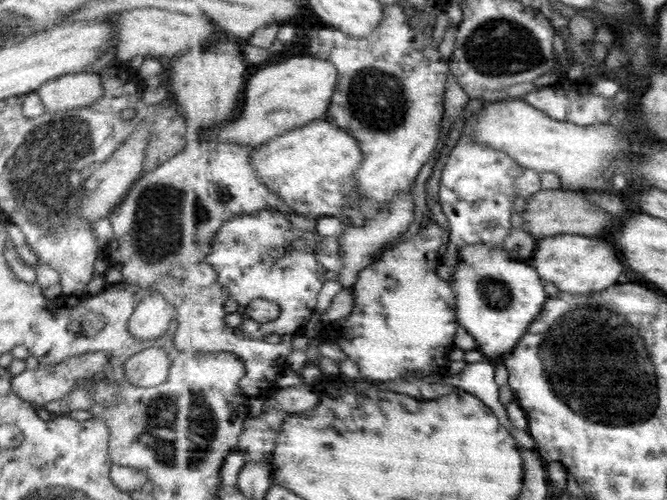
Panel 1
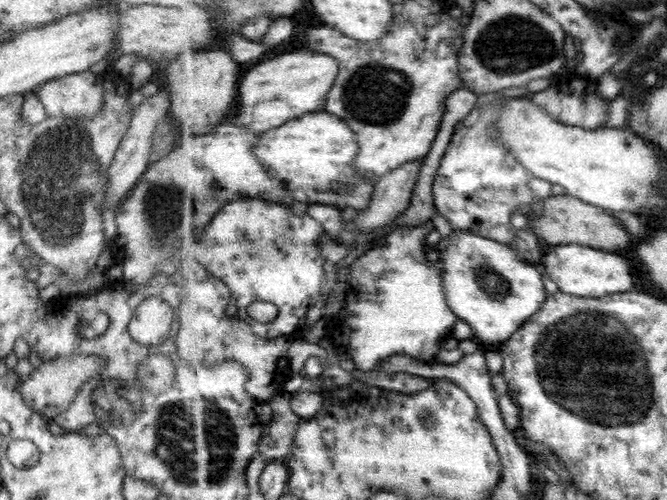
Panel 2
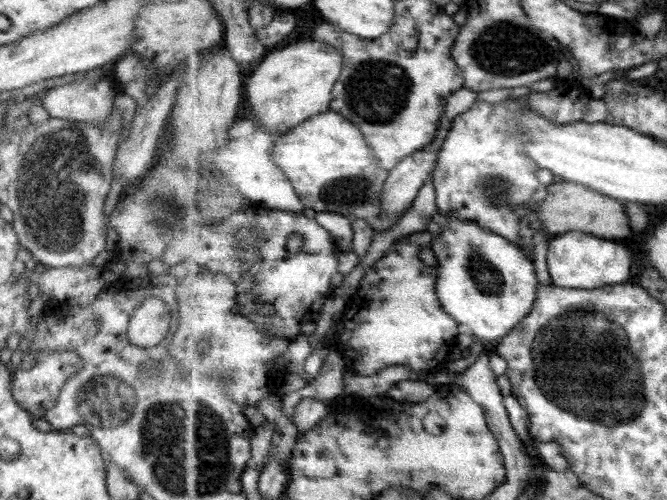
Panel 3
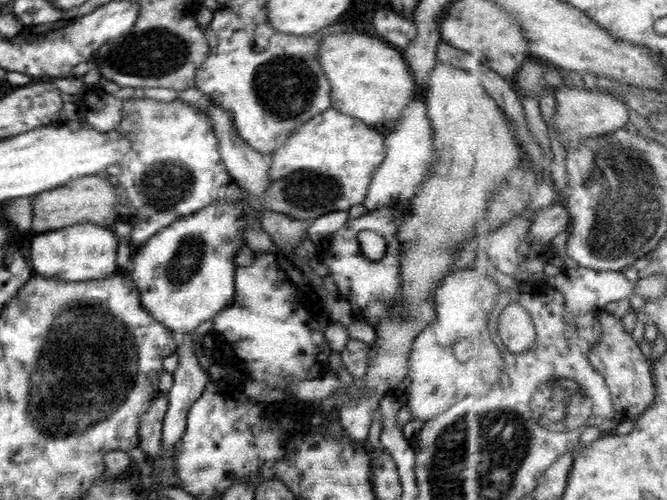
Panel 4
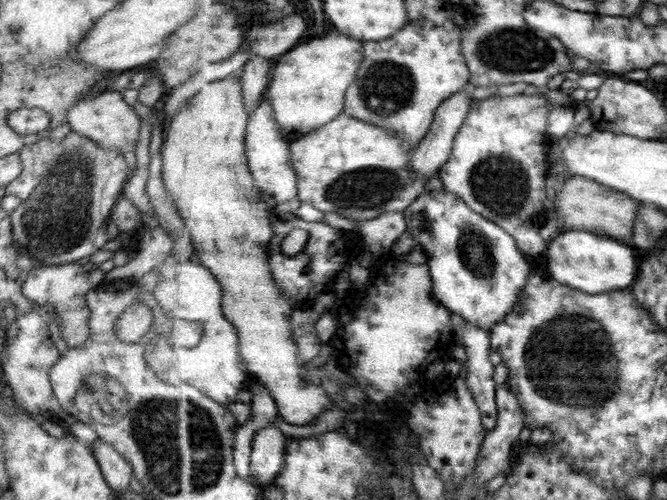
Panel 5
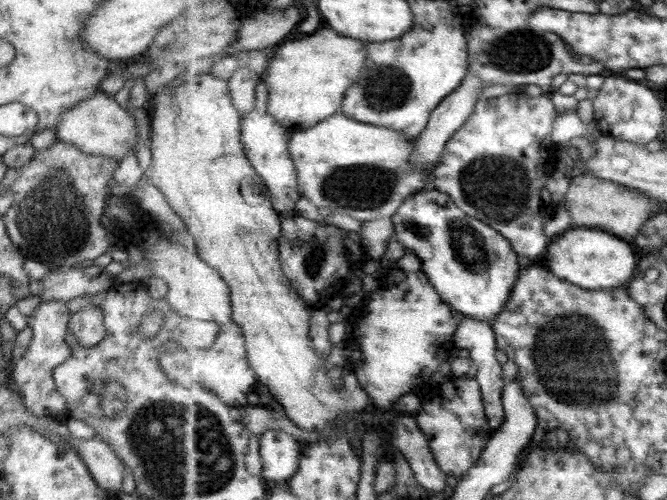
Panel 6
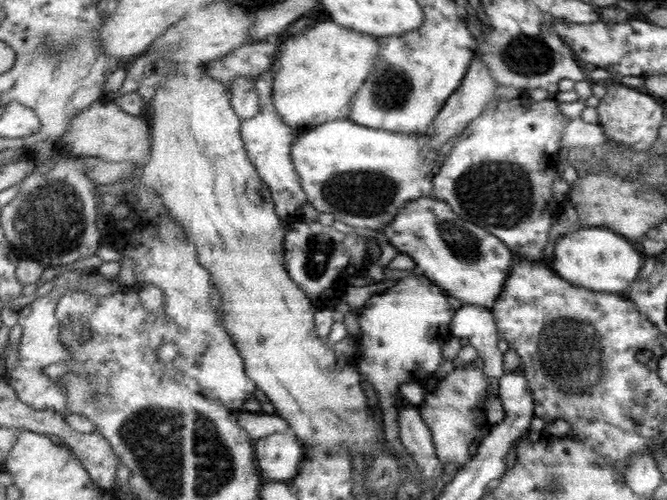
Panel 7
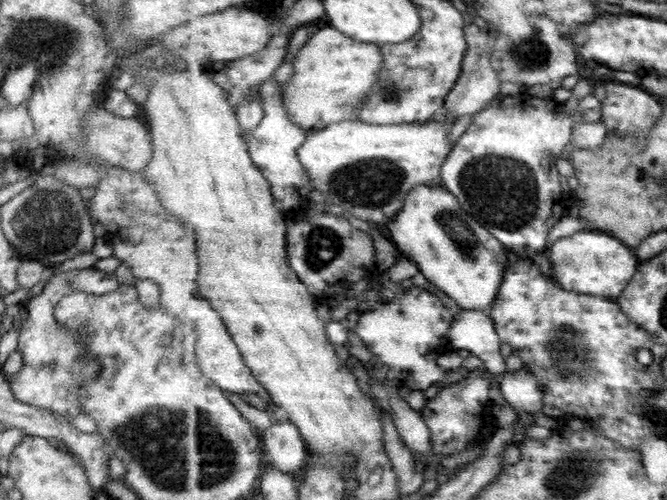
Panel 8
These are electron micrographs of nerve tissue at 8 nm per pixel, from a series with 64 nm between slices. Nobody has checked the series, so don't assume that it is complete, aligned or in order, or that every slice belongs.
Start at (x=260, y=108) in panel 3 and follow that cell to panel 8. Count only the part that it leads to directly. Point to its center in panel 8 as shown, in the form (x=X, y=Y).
(x=334, y=77)

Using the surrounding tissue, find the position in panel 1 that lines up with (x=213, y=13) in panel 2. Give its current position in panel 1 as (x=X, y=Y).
(x=222, y=16)

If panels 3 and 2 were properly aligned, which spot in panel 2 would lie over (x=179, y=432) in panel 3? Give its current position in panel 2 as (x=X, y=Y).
(x=188, y=428)

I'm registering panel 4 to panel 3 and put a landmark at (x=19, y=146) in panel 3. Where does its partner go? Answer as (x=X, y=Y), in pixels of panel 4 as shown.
(x=661, y=152)

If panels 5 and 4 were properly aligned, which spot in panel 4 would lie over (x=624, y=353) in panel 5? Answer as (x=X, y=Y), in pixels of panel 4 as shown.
(x=35, y=354)

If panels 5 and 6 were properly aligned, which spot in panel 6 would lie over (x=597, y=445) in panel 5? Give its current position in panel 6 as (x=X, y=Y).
(x=617, y=456)

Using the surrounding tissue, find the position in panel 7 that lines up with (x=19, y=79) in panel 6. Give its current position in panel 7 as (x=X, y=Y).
(x=19, y=83)

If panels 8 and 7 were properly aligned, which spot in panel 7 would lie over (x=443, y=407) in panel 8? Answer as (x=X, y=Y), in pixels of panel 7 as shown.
(x=445, y=402)

